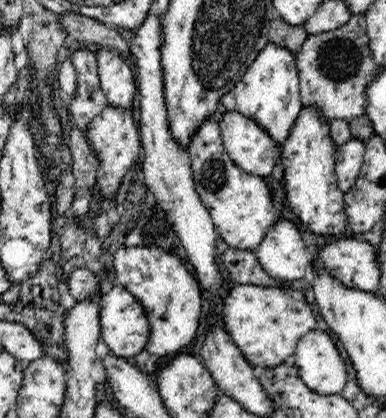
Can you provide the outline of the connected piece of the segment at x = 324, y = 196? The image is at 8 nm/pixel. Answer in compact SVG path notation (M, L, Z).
M315 104L303 106L294 127L281 145L282 177L292 212L302 226L322 236L347 233L345 194L339 190L335 175L337 148L332 140L330 121Z

